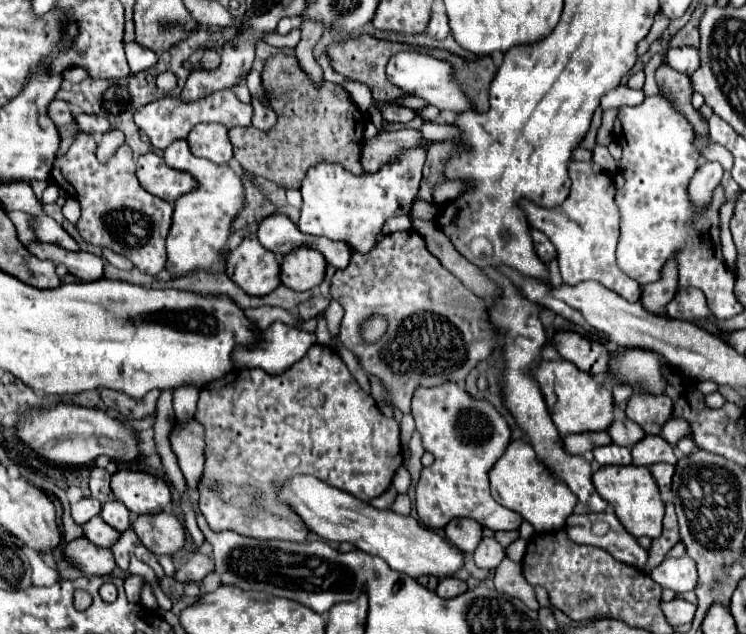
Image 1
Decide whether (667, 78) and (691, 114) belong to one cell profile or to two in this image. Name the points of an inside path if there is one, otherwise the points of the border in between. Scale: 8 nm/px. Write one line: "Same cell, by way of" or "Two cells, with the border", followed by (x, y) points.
Same cell, by way of (679, 96)

